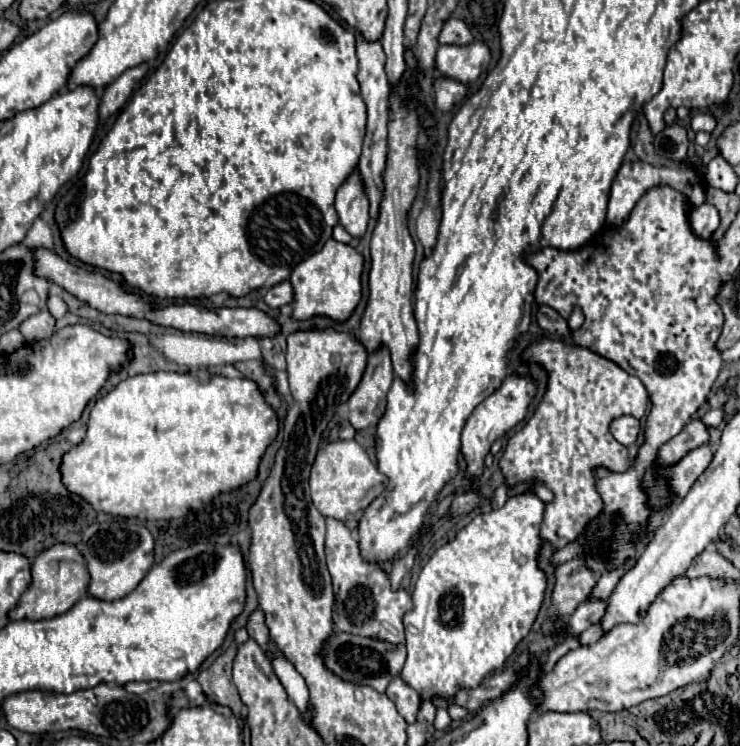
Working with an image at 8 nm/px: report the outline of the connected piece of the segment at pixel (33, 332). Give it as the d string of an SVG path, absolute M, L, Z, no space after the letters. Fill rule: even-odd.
M42 310L42 312L26 318L20 324L20 332L26 338L26 342L38 342L38 340L54 334L54 324L56 324L56 320L52 318L52 314L48 310Z

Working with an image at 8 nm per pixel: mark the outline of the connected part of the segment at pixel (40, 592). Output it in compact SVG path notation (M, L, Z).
M56 544L46 552L40 552L32 562L32 582L8 616L10 620L38 620L58 616L70 610L82 596L86 596L88 580L90 576L86 570L86 562L78 548L72 544Z

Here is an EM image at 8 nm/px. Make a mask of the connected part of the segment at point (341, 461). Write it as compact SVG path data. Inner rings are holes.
M356 440L330 442L324 446L324 450L318 452L310 474L310 496L312 504L322 516L344 522L348 516L368 508L372 500L382 494L382 488L386 488L386 476L378 472L378 468Z

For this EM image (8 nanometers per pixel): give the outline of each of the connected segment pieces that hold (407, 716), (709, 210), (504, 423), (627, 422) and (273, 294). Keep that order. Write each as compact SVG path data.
M396 676L390 684L388 684L388 690L386 690L386 696L396 704L398 712L404 716L404 720L408 724L414 724L416 716L418 716L418 710L420 710L420 704L422 704L422 698L418 696L418 692L414 692L414 688L410 688L402 676Z
M702 204L690 212L690 224L700 238L710 238L720 226L720 214L712 204Z
M510 376L502 382L502 386L490 394L468 418L464 432L462 432L462 456L466 460L466 472L464 476L470 480L478 480L484 472L484 458L490 452L490 446L502 438L510 428L514 428L528 410L528 404L532 400L532 396L536 394L536 384L532 380L526 378L518 378L518 376Z
M620 416L612 422L610 430L620 444L630 446L636 442L636 438L640 434L640 420L636 420L634 416Z
M284 280L284 282L276 284L274 288L270 288L268 294L264 296L264 300L266 300L266 304L268 304L270 308L280 308L280 306L284 306L284 304L292 304L292 300L294 300L294 290L292 290L290 280Z

